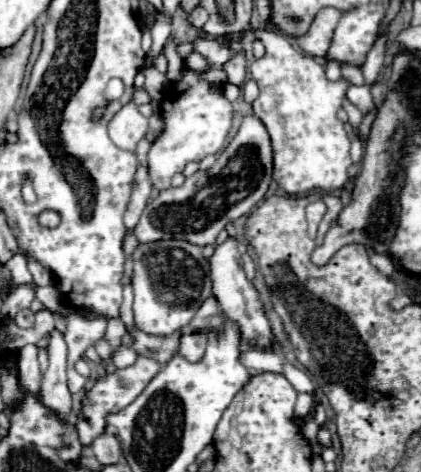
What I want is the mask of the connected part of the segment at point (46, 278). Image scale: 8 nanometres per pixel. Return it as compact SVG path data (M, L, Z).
M28 257L28 269L30 269L36 285L52 285L52 283L54 283L52 273L50 273L48 269L44 269L42 265L38 265L38 263L36 263L34 259L30 259L30 257Z

